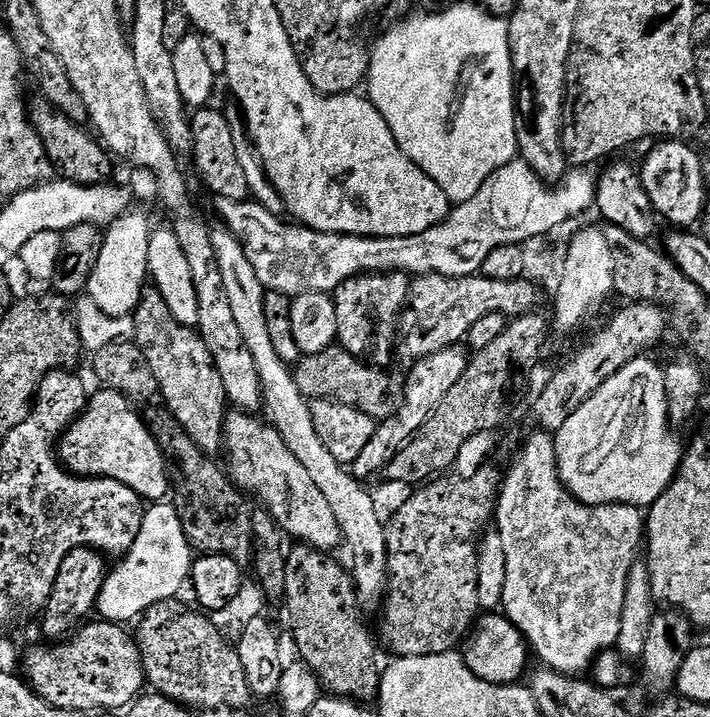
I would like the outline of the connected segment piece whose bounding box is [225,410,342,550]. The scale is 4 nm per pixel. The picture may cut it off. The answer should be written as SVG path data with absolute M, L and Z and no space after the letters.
M236 410L233 413L233 416L231 413L226 420L225 443L226 452L232 455L233 464L230 476L236 487L253 497L260 496L261 502L272 511L273 518L284 527L283 531L288 536L296 540L297 538L305 540L308 546L316 550L332 550L328 548L336 548L340 542L342 544L341 517L337 515L332 504L325 498L322 488L313 479L309 468L290 447L285 433L271 428L268 424L263 424L259 420L261 418L259 415L249 414L243 410Z

